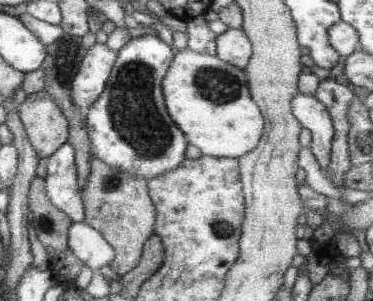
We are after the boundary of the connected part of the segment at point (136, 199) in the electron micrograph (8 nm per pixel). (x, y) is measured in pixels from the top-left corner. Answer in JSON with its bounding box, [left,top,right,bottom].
[80,151,155,275]

